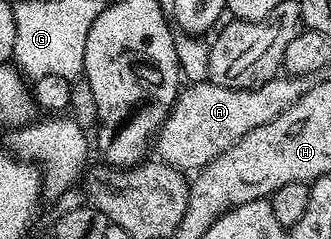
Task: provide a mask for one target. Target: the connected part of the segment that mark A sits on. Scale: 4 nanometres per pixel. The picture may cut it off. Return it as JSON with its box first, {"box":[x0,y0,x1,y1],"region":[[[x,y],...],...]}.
{"box":[152,75,312,171],"region":[[[279,75],[268,83],[255,89],[233,89],[214,85],[208,79],[187,84],[179,92],[168,119],[156,134],[152,149],[157,160],[173,169],[197,171],[203,169],[213,157],[228,151],[244,135],[256,127],[264,127],[264,123],[272,123],[292,103],[296,103],[310,90],[312,84],[309,77],[292,77]]]}

